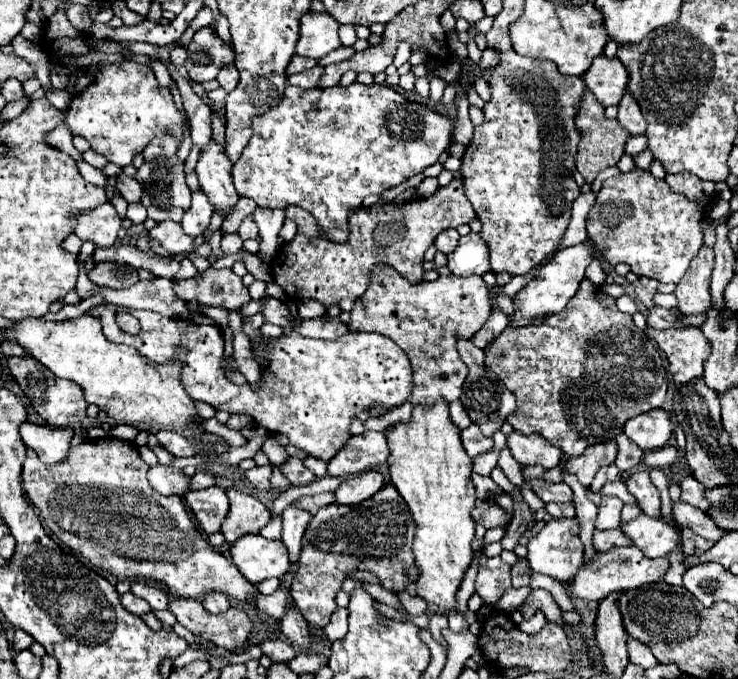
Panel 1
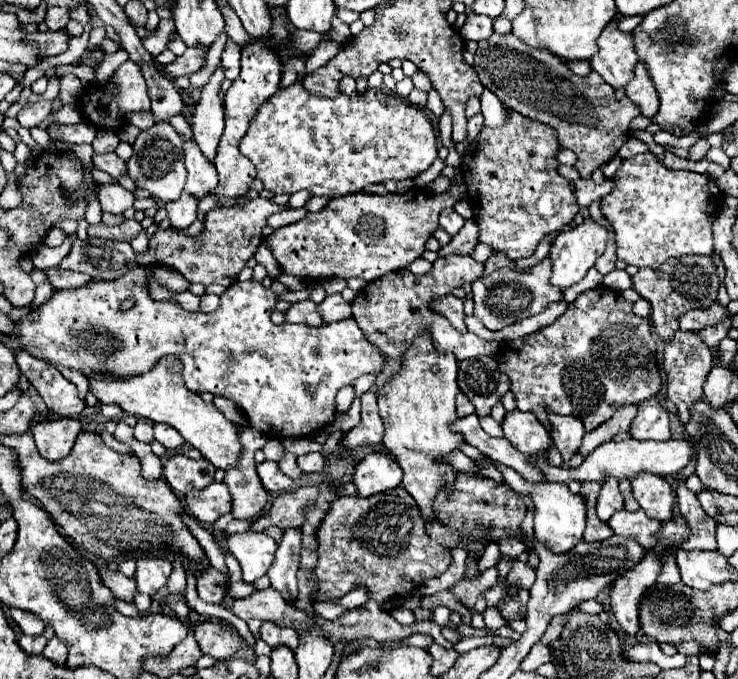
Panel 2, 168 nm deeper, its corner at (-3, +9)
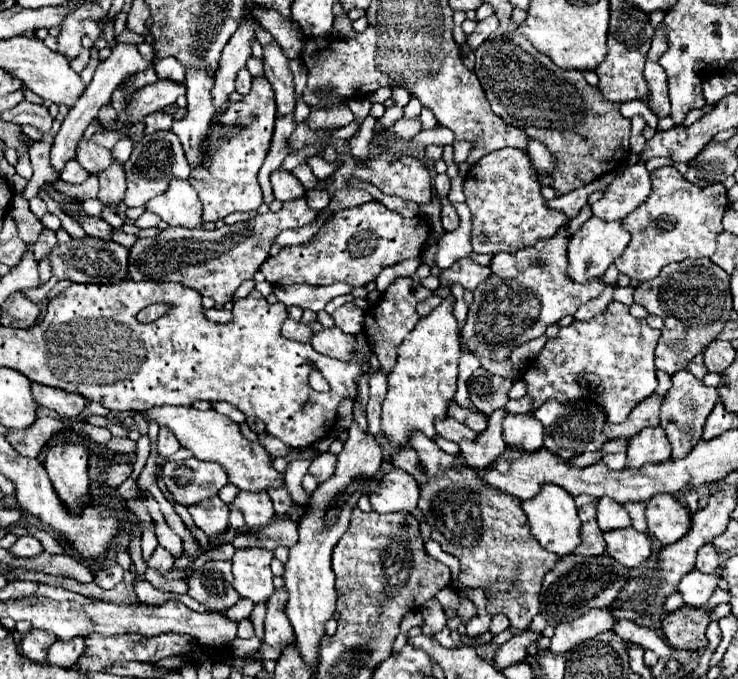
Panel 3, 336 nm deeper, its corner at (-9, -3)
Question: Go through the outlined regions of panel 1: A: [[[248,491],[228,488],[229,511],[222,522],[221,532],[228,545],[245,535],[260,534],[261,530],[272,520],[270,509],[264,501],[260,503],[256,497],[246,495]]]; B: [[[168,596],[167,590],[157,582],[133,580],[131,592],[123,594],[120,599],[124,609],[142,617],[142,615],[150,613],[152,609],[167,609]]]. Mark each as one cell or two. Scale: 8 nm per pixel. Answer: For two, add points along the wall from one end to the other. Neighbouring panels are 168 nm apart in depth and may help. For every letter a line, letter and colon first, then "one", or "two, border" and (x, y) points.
A: one
B: two, border (130, 592), (142, 598), (151, 609)

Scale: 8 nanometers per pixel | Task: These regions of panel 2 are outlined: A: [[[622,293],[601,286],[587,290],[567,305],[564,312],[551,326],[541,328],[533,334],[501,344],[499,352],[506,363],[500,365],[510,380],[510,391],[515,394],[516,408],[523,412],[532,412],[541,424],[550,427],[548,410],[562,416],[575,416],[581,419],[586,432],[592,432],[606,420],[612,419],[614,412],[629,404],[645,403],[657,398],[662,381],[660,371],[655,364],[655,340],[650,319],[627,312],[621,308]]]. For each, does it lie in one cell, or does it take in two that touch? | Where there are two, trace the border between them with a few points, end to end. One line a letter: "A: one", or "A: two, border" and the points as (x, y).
A: one

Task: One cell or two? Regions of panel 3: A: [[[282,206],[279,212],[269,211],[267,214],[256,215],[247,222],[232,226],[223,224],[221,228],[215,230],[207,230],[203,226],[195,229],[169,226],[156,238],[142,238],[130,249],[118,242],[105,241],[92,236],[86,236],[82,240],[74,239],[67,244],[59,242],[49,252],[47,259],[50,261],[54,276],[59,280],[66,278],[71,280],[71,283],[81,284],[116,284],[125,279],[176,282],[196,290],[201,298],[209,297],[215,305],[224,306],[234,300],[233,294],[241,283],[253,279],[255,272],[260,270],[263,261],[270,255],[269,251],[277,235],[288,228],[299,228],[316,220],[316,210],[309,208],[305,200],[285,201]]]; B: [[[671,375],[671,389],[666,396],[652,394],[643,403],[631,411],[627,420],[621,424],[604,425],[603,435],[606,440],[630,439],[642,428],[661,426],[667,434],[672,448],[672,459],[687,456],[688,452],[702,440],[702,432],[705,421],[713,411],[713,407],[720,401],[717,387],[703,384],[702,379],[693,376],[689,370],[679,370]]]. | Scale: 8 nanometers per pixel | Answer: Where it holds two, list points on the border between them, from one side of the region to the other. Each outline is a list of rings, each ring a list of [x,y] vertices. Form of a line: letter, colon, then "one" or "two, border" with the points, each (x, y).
A: two, border (129, 249), (128, 264), (128, 278)
B: two, border (665, 396), (659, 408), (658, 424)

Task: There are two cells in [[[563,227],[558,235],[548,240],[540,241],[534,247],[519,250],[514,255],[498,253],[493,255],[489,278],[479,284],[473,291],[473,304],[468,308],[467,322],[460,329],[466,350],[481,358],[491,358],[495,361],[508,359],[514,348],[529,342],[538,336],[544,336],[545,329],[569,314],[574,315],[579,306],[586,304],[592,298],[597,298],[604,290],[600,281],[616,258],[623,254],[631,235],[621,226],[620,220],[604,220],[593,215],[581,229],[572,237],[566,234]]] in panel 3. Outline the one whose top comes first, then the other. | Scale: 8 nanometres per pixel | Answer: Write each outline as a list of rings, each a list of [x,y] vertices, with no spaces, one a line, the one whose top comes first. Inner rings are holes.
[[[593,215],[585,222],[581,229],[569,238],[567,248],[567,274],[572,283],[594,283],[600,279],[616,258],[623,254],[631,235],[621,226],[620,220],[604,220]]]
[[[563,227],[558,235],[540,241],[534,247],[519,250],[514,255],[493,255],[489,278],[473,291],[473,304],[468,308],[467,322],[460,329],[466,350],[481,358],[495,361],[508,359],[514,348],[538,336],[545,329],[569,314],[574,315],[579,306],[597,298],[604,284],[597,279],[594,283],[578,284],[568,279],[567,248],[569,236]]]

